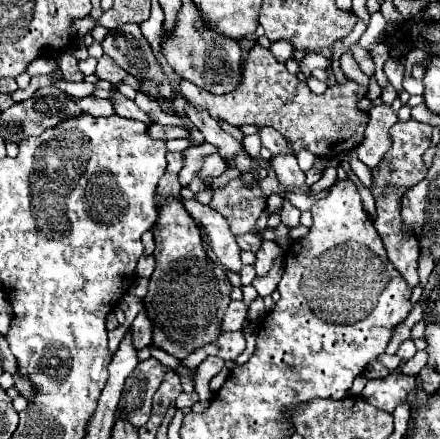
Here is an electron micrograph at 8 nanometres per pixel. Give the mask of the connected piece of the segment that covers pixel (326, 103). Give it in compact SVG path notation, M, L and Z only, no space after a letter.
M255 44L251 52L247 54L241 86L235 92L215 96L195 86L189 80L181 80L179 90L191 106L209 110L209 114L215 120L223 120L237 128L245 124L273 126L277 132L281 132L289 140L295 154L301 148L311 150L319 158L333 158L343 152L349 152L355 146L359 146L359 142L363 140L365 126L369 122L369 116L355 108L355 102L363 98L367 88L349 80L343 86L327 88L321 96L313 94L305 82L301 82L297 76L291 76L287 72L285 64L273 58L271 50L259 44Z

